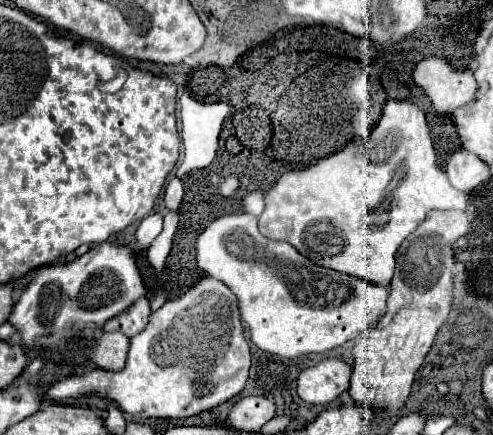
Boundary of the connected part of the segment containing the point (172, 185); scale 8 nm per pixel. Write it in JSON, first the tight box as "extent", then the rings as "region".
{"extent":[164,178,184,210],"region":[[[170,178],[168,186],[166,186],[166,194],[164,194],[164,204],[168,210],[178,210],[180,202],[182,202],[184,190],[180,190],[180,178]]]}

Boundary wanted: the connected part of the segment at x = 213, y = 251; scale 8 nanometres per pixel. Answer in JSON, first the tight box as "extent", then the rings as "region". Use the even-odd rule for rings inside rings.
{"extent":[196,214,388,358],"region":[[[228,214],[214,220],[196,240],[196,262],[210,276],[222,280],[240,302],[240,314],[244,314],[244,324],[250,328],[250,340],[270,354],[284,358],[296,358],[302,354],[320,354],[348,340],[354,340],[364,330],[368,330],[386,312],[388,288],[380,284],[370,284],[362,278],[336,272],[332,268],[316,266],[304,258],[294,246],[286,242],[270,242],[258,232],[258,218],[252,214]]]}

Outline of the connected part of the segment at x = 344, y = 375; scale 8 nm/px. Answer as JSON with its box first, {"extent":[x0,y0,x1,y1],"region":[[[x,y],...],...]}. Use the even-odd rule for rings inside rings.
{"extent":[298,358,352,404],"region":[[[326,358],[298,376],[298,396],[310,404],[330,404],[350,386],[352,366],[340,358]]]}

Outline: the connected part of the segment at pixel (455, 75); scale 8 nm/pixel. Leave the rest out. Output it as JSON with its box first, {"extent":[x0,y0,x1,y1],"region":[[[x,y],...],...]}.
{"extent":[414,56,476,114],"region":[[[436,56],[418,62],[414,82],[426,92],[434,110],[440,114],[450,114],[468,104],[476,94],[476,80],[470,68],[456,70]]]}

